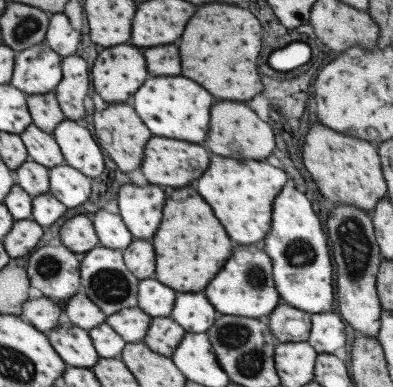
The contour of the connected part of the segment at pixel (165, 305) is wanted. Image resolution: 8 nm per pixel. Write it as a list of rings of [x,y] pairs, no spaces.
[[[156,280],[138,282],[136,304],[149,317],[168,317],[176,292]]]

